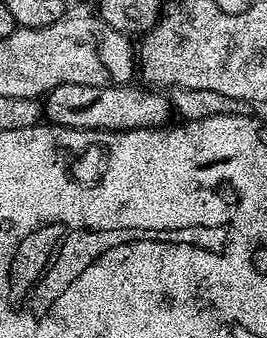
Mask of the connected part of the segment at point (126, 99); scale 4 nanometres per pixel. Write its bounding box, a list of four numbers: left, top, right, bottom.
[43,86,170,132]

